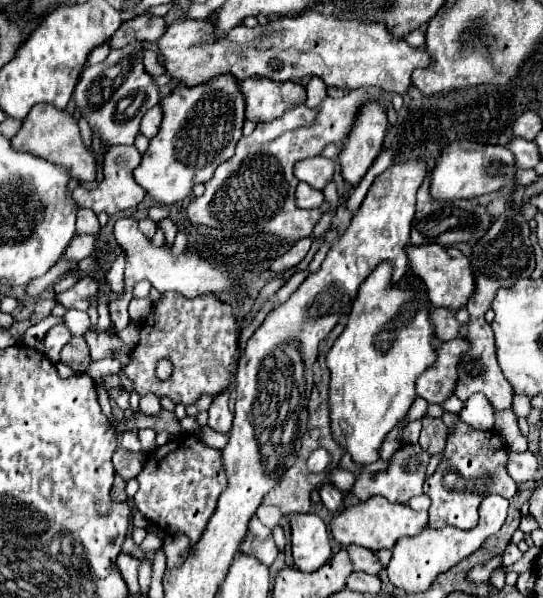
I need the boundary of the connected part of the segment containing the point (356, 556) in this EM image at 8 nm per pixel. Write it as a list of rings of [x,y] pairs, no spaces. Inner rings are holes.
[[[350,545],[346,547],[348,555],[350,555],[350,561],[354,565],[354,571],[364,571],[364,573],[380,573],[384,567],[380,565],[378,561],[378,555],[374,551],[368,551],[364,547],[356,547],[356,545]]]

